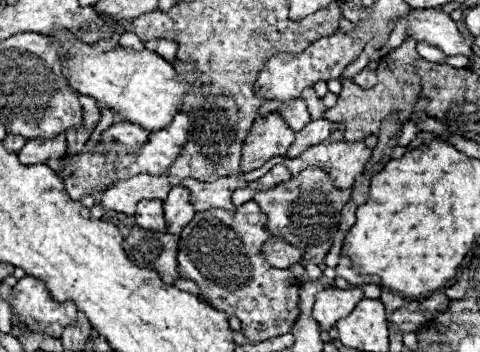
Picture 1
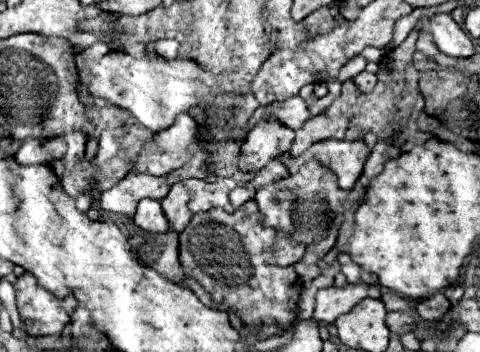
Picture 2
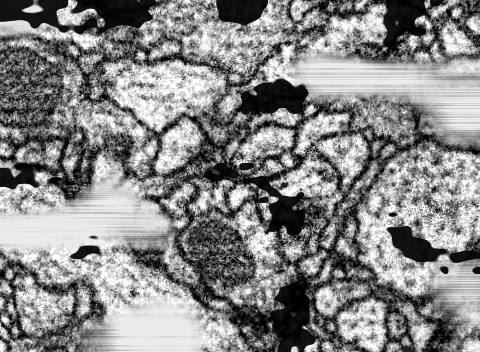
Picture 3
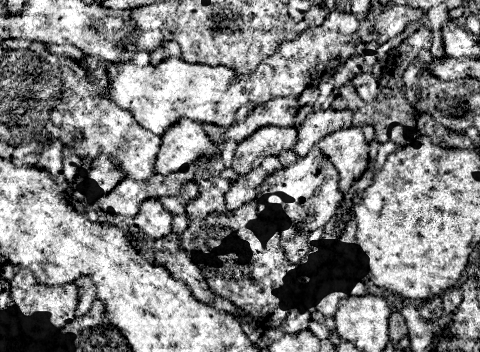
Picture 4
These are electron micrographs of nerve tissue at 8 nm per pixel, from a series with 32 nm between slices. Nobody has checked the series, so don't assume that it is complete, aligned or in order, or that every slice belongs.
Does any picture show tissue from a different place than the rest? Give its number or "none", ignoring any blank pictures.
none

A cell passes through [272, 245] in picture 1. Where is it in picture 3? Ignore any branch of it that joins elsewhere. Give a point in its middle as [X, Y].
[293, 250]

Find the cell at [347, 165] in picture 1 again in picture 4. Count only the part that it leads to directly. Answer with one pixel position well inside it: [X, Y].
[347, 150]

